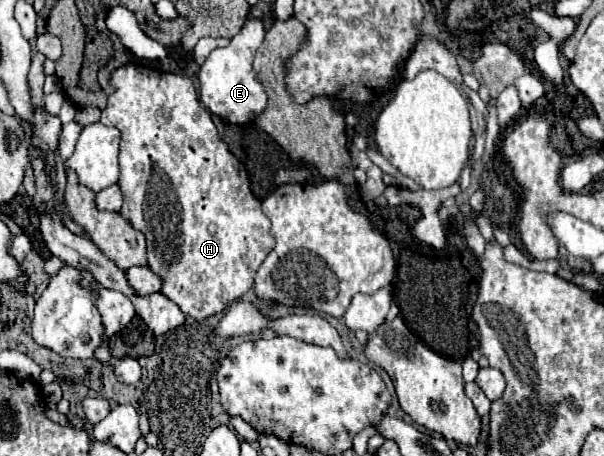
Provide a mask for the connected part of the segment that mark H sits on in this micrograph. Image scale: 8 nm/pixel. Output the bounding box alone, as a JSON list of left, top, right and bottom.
[100,65,274,319]

